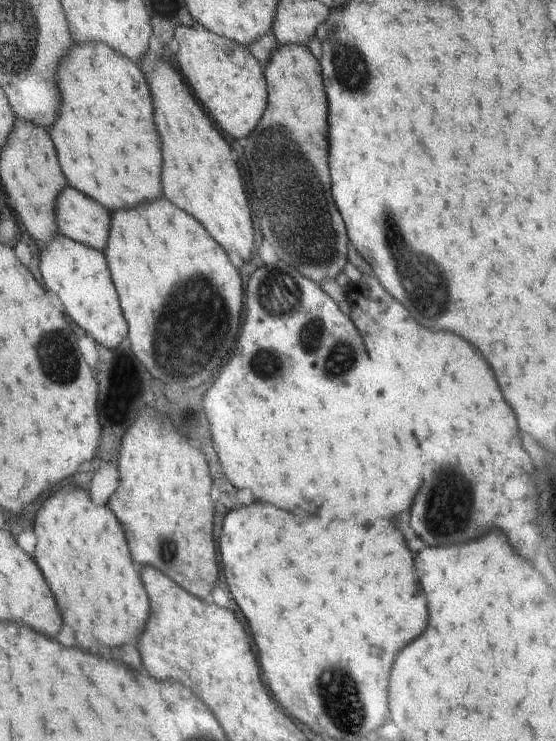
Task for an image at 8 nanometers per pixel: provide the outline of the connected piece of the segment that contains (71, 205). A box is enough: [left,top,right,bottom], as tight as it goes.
[57,185,110,252]

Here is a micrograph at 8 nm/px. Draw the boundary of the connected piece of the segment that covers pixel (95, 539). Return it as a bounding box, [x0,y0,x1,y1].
[36,488,150,654]

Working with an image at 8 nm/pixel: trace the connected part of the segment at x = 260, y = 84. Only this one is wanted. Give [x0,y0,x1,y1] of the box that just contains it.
[170,26,267,140]

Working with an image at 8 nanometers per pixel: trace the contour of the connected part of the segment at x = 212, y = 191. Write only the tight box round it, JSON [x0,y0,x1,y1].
[148,62,254,260]

